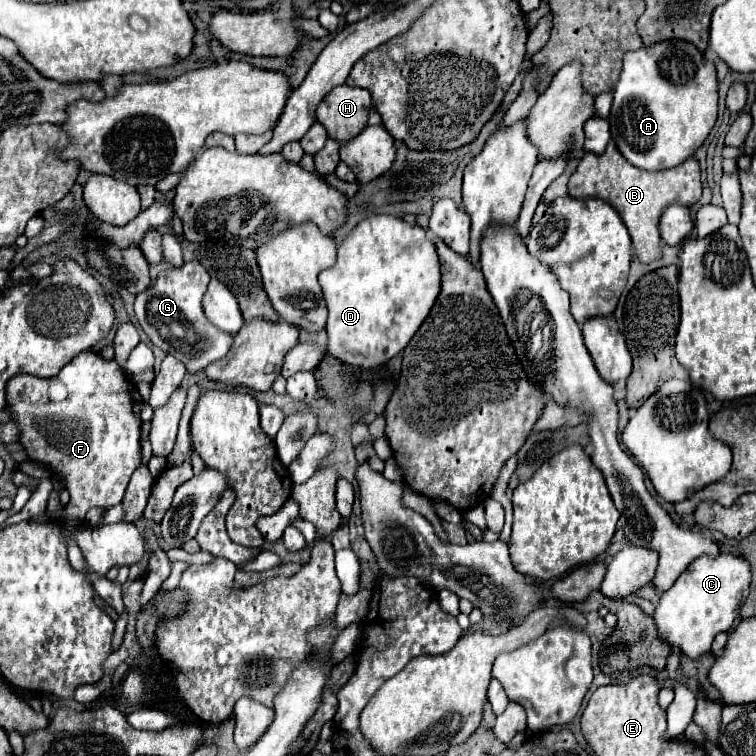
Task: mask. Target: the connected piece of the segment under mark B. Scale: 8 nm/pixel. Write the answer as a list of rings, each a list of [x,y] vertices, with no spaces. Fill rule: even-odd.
[[[609,141],[603,155],[585,153],[579,161],[575,173],[569,179],[569,195],[575,199],[599,197],[617,209],[625,227],[629,229],[635,253],[641,263],[651,263],[661,257],[661,237],[659,237],[659,215],[665,203],[693,205],[701,199],[701,171],[695,157],[689,157],[685,163],[671,167],[669,171],[641,171],[633,167]]]

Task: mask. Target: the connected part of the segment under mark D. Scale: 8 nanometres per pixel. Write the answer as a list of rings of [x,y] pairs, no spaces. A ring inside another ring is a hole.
[[[375,215],[361,221],[339,245],[337,263],[319,275],[327,301],[329,353],[339,361],[373,369],[401,353],[441,291],[441,269],[433,239],[419,225]]]

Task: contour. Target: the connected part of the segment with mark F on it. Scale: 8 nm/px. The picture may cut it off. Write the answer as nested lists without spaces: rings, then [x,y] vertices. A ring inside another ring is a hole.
[[[83,351],[79,353],[71,363],[67,363],[63,367],[63,371],[57,375],[57,377],[51,377],[51,379],[41,379],[41,377],[33,377],[33,375],[15,375],[13,379],[9,379],[7,383],[7,407],[11,411],[11,417],[13,421],[17,423],[19,427],[19,443],[23,445],[25,453],[29,455],[31,461],[37,461],[37,463],[43,463],[55,477],[59,477],[65,485],[65,489],[69,491],[71,495],[71,501],[69,505],[63,509],[63,523],[65,525],[79,525],[83,519],[85,519],[85,513],[91,509],[91,507],[111,507],[111,505],[117,505],[121,503],[123,499],[123,493],[127,489],[127,483],[133,475],[133,471],[141,465],[141,419],[139,419],[139,409],[143,405],[143,399],[139,395],[139,391],[135,391],[135,383],[131,383],[131,379],[121,371],[121,367],[117,367],[115,359],[113,361],[107,361],[103,359],[99,353],[95,351]]]

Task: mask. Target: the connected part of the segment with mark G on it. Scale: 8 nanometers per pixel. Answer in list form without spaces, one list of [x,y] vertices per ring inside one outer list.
[[[189,261],[181,269],[163,271],[157,281],[135,299],[135,315],[147,337],[153,345],[179,359],[187,373],[203,371],[209,363],[225,357],[233,345],[233,335],[215,327],[203,313],[201,299],[207,285],[207,269],[199,261]]]

